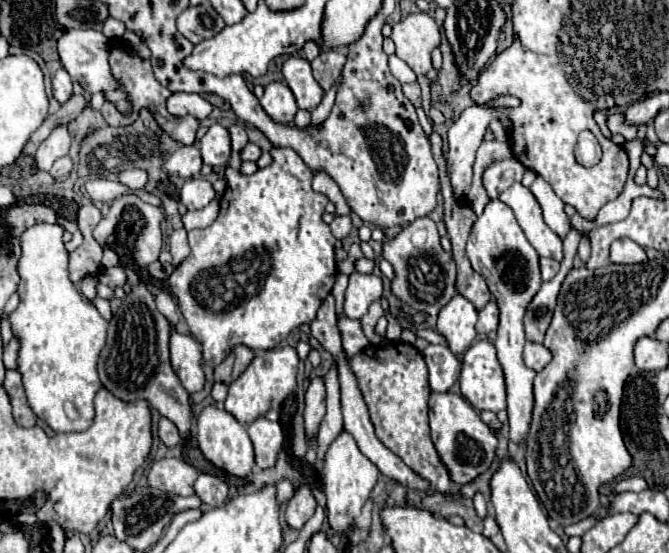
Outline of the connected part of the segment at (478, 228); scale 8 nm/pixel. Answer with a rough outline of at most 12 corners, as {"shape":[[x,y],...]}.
{"shape":[[488,203],[466,253],[500,309],[510,441],[534,409],[522,319],[540,257],[506,203]]}

